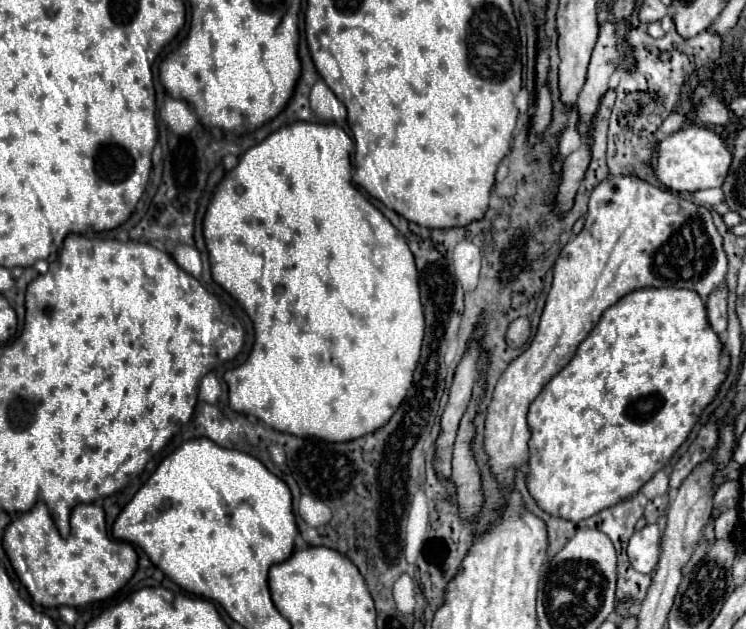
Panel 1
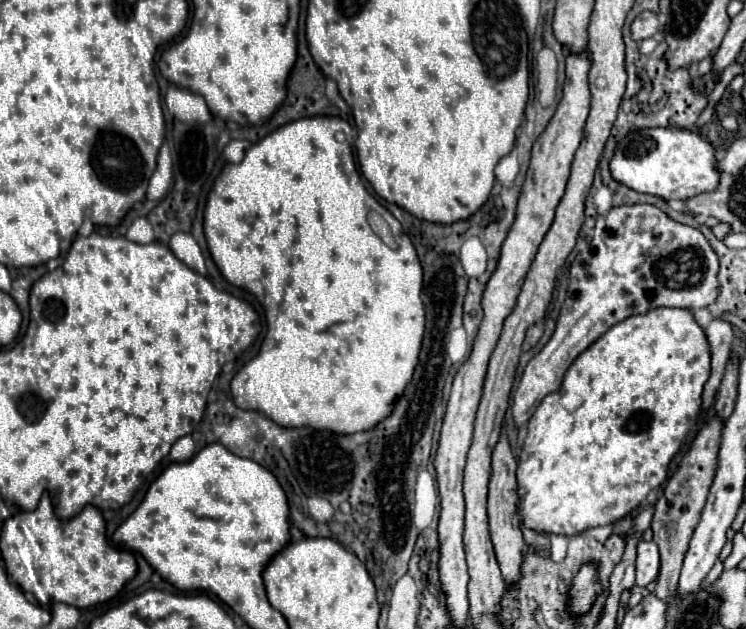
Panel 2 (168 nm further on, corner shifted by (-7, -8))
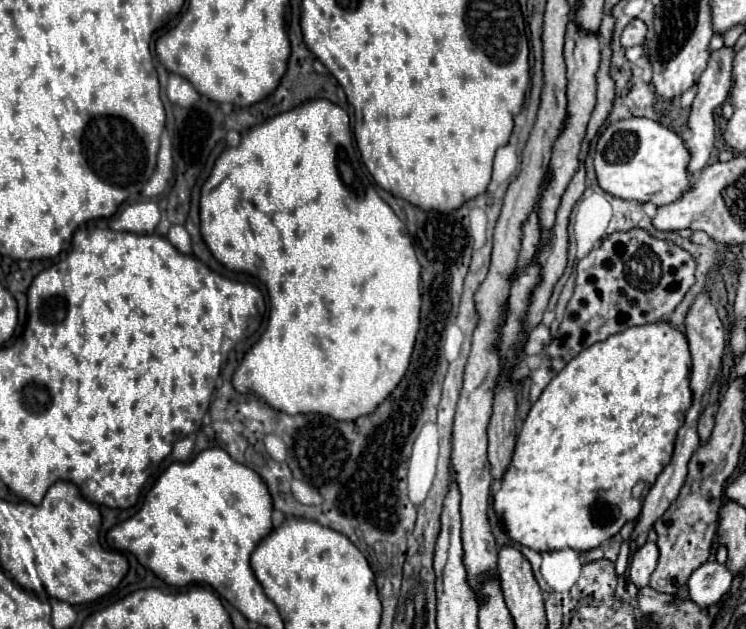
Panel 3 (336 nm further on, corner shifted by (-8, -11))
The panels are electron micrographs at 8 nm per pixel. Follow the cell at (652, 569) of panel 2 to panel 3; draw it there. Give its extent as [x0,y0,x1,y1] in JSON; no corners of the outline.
[629,543,659,589]

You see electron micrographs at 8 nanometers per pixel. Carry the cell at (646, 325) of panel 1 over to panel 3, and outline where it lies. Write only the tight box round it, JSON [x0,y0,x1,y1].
[493,321,693,551]

